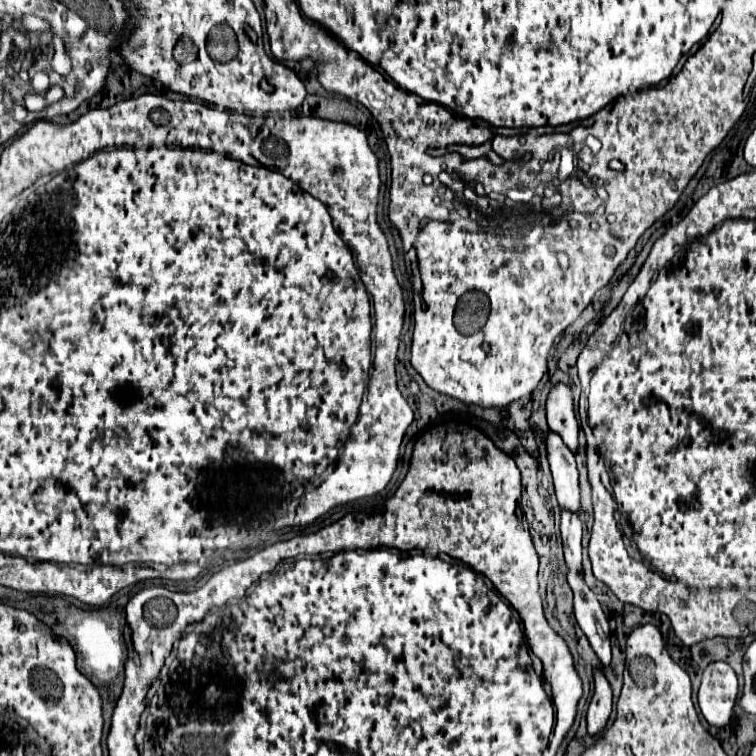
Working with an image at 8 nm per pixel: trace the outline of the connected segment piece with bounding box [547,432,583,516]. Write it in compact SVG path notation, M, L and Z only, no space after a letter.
M549 434L547 438L547 454L555 482L555 494L559 506L563 510L571 510L573 514L581 514L581 490L579 490L579 472L575 466L573 452L563 444L557 434Z

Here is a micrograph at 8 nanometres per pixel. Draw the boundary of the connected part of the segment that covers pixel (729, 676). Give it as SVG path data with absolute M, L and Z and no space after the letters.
M711 662L703 670L699 686L699 708L711 726L725 726L733 716L739 684L733 668L725 662Z

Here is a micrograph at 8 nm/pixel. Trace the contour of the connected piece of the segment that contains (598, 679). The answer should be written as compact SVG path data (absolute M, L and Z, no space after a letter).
M595 670L595 694L587 710L587 730L591 736L597 736L605 728L611 714L611 698L613 694L609 682L599 670Z

